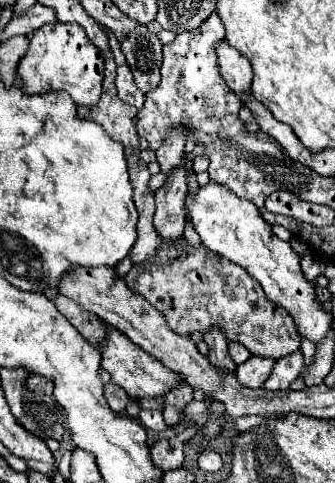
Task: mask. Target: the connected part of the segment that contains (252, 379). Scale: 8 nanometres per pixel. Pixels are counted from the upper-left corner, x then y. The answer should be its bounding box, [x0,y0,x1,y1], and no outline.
[236,357,276,389]

